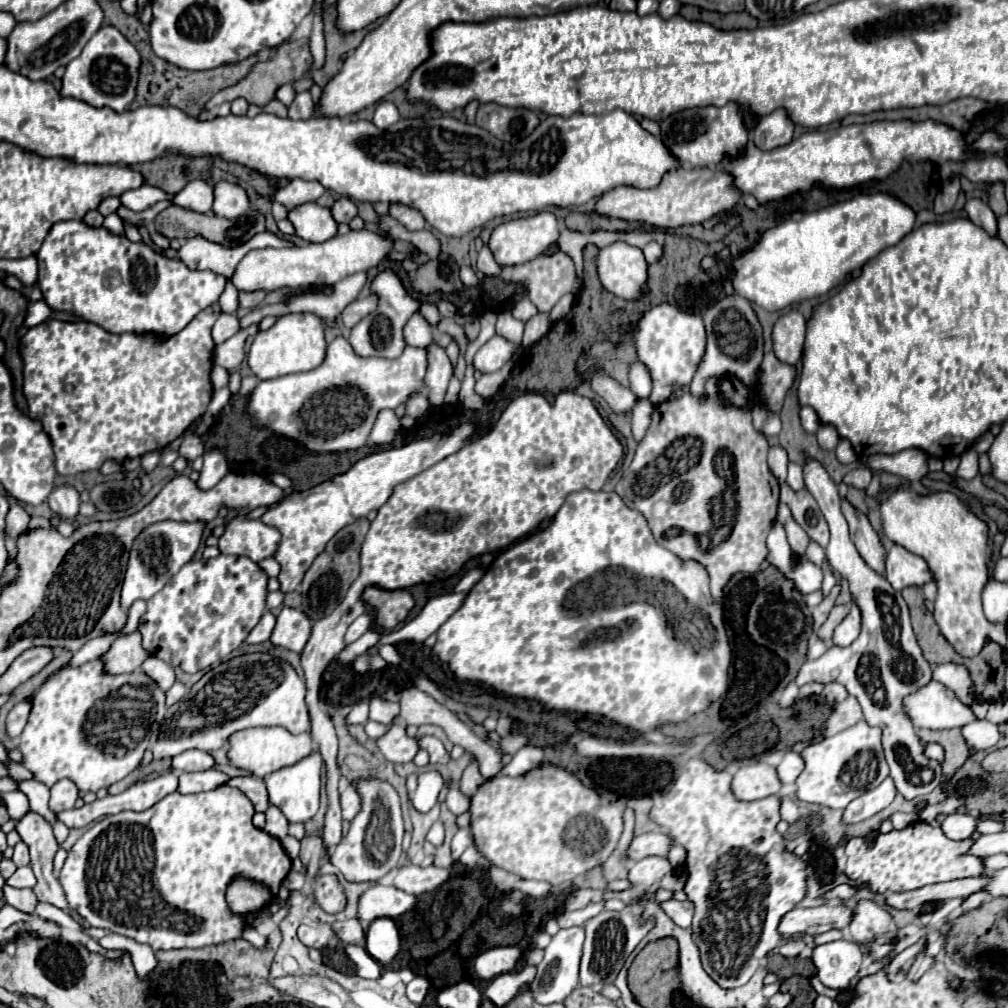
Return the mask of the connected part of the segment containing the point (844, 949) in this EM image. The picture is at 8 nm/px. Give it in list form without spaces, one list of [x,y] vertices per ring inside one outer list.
[[[840,939],[834,943],[818,945],[812,953],[812,961],[818,967],[818,979],[826,987],[844,989],[850,979],[854,979],[860,971],[860,965],[864,961],[862,947]]]

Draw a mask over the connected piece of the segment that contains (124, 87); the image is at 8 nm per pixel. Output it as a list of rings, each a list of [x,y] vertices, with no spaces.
[[[102,27],[86,43],[82,53],[66,65],[60,95],[80,99],[92,107],[110,107],[116,113],[126,111],[136,95],[138,67],[140,55],[134,45],[128,43],[116,27]]]

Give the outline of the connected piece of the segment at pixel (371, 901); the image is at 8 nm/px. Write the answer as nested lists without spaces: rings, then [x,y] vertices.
[[[382,883],[366,889],[358,899],[358,913],[364,921],[374,921],[378,917],[400,917],[414,911],[418,897],[408,895],[396,887],[386,887]]]

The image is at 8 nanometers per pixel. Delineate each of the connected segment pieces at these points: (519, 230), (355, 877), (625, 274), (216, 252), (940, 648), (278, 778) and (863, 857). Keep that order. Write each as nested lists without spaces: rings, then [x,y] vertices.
[[[542,211],[536,213],[532,217],[522,217],[522,219],[510,219],[506,223],[500,223],[492,229],[488,247],[494,255],[494,259],[500,265],[518,265],[518,263],[526,263],[534,257],[538,257],[540,253],[544,253],[550,245],[554,245],[558,241],[558,221],[554,217],[554,213],[550,211]]]
[[[364,779],[356,783],[362,795],[362,811],[350,821],[348,833],[342,841],[330,849],[330,863],[350,883],[378,883],[390,873],[402,855],[404,823],[400,813],[400,799],[396,789],[380,779]]]
[[[614,241],[600,249],[596,257],[602,287],[622,299],[638,299],[646,291],[648,263],[638,247]]]
[[[258,233],[248,243],[238,247],[224,247],[218,243],[210,243],[204,237],[188,239],[180,251],[178,259],[190,269],[210,269],[224,277],[232,277],[238,261],[256,247],[292,247],[292,243],[276,237],[274,233]]]
[[[906,587],[906,589],[902,589],[902,597],[910,607],[912,627],[914,627],[918,645],[922,647],[926,661],[930,661],[932,665],[952,663],[954,661],[952,645],[948,645],[948,641],[940,633],[938,625],[934,623],[932,613],[926,609],[922,589],[920,587]]]
[[[318,751],[304,757],[292,767],[284,767],[274,771],[266,777],[266,789],[268,789],[268,801],[270,805],[278,807],[288,823],[306,823],[312,819],[318,811],[318,799],[320,799],[320,773],[322,773],[322,757]]]
[[[918,821],[904,831],[892,831],[886,835],[880,833],[878,839],[874,839],[874,845],[868,845],[864,837],[850,839],[846,845],[846,875],[856,883],[868,883],[870,889],[878,893],[912,891],[938,881],[974,877],[984,873],[984,865],[980,857],[966,853],[970,845],[972,839],[952,841],[940,827]]]

